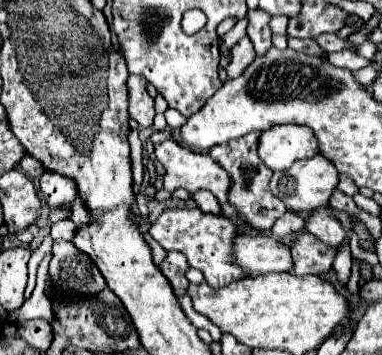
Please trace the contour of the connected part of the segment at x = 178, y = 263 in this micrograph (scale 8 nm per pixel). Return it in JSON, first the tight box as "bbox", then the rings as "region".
{"bbox":[159,252,189,296],"region":[[[167,252],[165,260],[159,264],[159,270],[169,280],[175,296],[183,296],[187,292],[187,286],[189,286],[189,280],[185,278],[187,268],[189,268],[187,258],[183,258],[183,254],[175,254],[175,252]]]}

